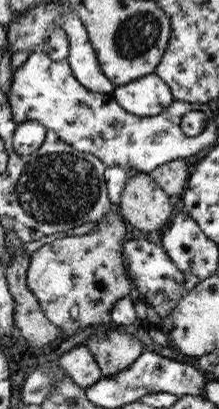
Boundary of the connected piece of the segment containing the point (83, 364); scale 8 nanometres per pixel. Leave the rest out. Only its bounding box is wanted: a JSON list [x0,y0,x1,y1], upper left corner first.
[58,344,103,388]

